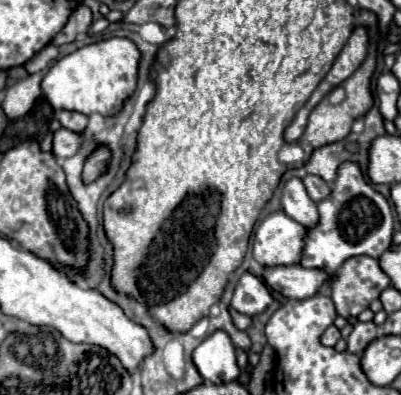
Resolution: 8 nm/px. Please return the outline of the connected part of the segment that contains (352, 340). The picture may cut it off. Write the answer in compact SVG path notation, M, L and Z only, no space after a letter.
M356 322L352 334L348 336L348 352L362 354L366 346L378 338L374 322Z

